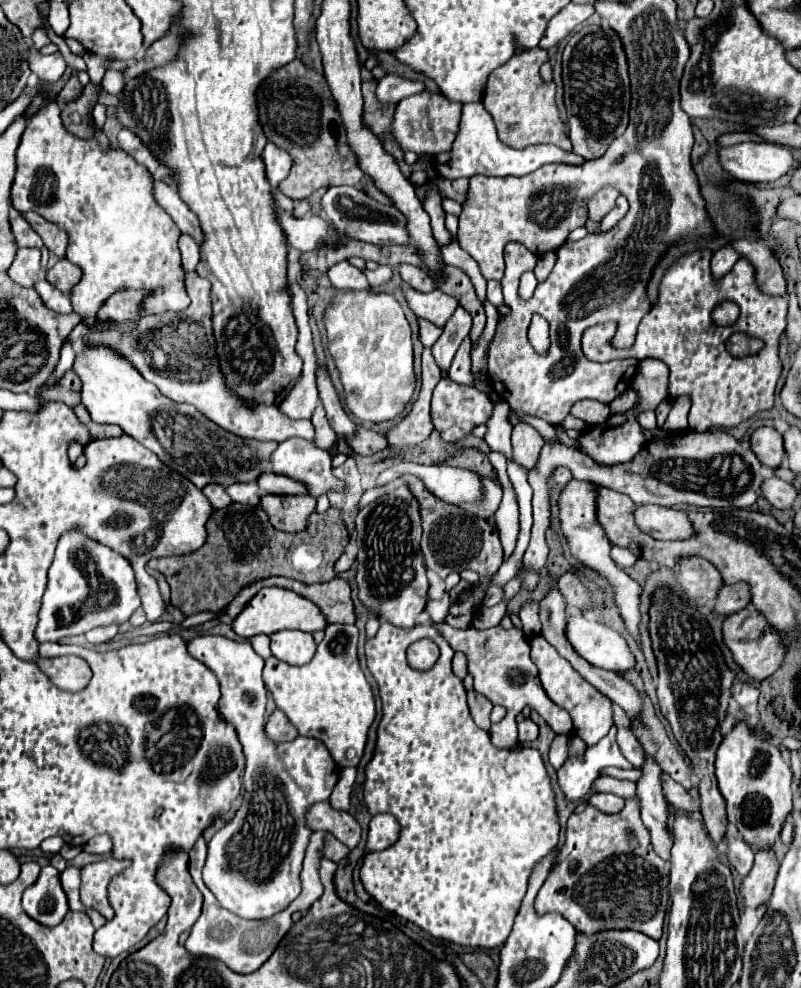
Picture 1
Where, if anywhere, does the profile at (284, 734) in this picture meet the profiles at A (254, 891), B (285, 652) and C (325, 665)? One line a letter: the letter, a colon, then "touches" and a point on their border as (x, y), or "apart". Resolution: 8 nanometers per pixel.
A: touches (273, 740)
B: apart
C: touches (288, 720)

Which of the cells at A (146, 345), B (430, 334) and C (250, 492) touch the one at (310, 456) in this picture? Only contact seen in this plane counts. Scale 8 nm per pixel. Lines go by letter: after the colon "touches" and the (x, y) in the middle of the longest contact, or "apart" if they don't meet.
A: touches (297, 436)
B: apart
C: apart

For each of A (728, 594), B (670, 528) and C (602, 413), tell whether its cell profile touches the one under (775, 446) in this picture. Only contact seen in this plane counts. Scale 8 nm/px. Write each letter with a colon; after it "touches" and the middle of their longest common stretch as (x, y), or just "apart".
A: apart
B: apart
C: apart

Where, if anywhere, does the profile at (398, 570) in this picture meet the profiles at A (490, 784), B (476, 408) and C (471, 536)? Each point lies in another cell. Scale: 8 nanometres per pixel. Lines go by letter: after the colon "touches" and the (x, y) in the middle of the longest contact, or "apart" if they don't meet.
A: touches (397, 626)
B: apart
C: touches (420, 522)

